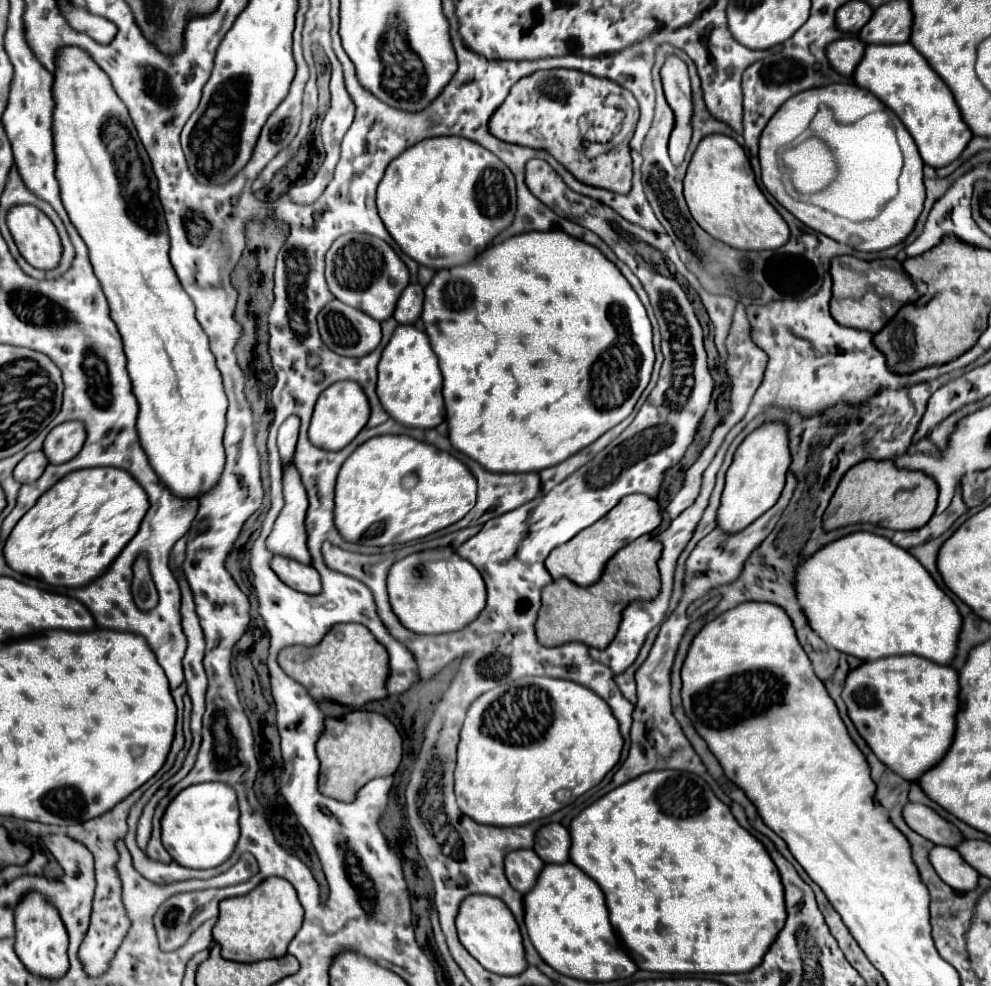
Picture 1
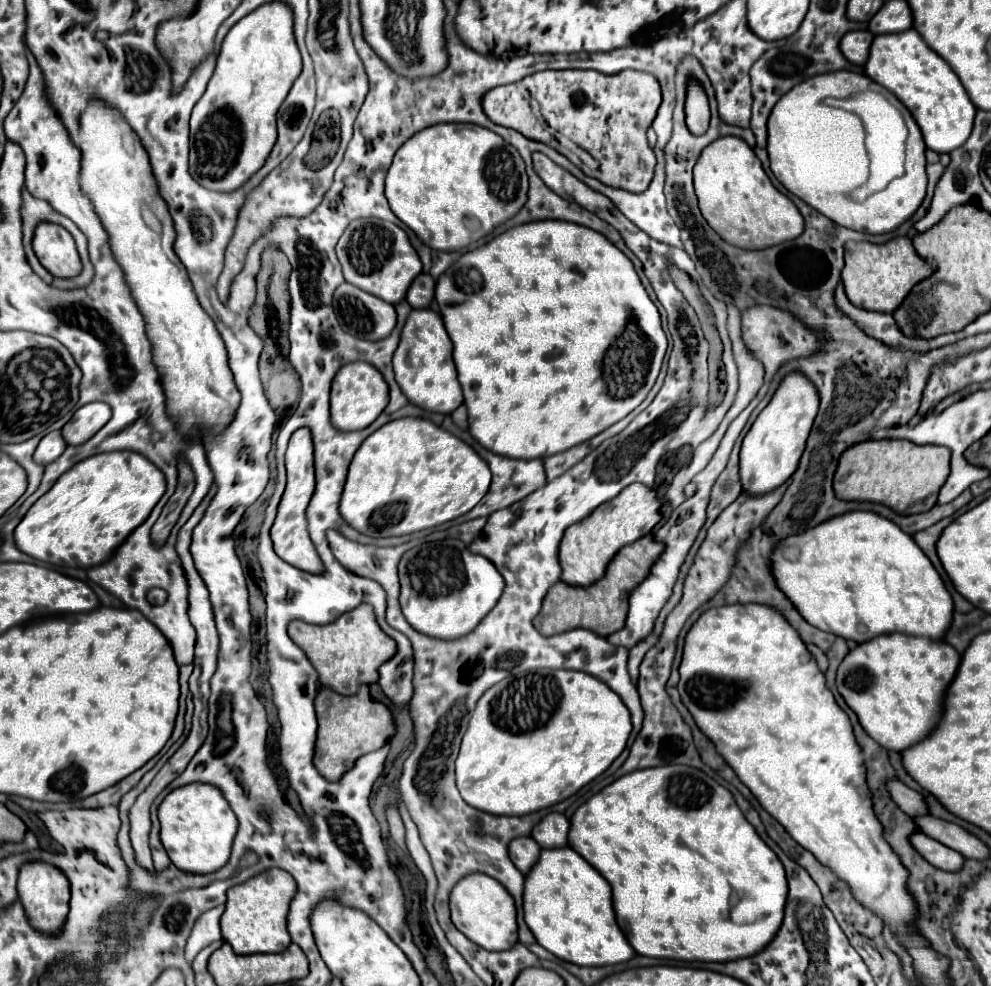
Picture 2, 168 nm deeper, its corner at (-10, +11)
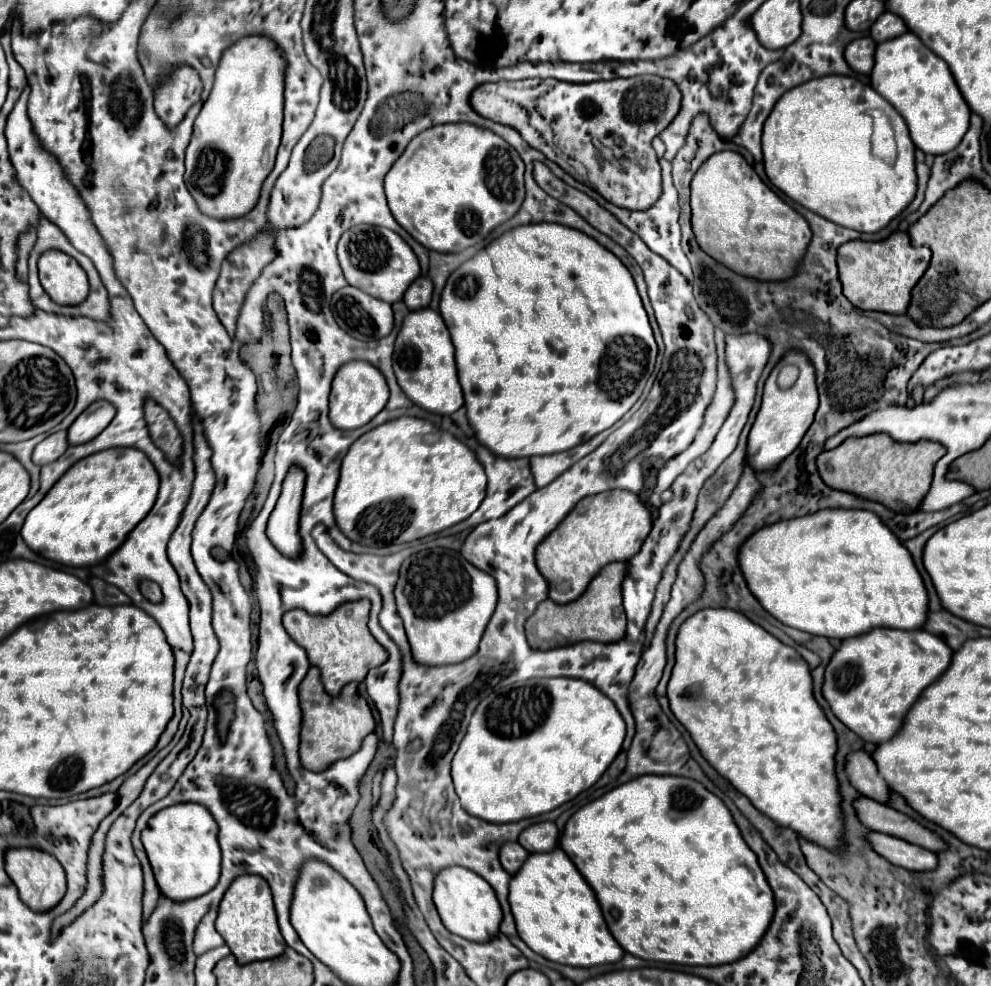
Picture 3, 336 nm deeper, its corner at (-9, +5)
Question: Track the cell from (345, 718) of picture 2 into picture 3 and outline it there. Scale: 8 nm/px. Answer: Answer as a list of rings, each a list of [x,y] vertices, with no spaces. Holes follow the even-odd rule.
[[[315,666],[309,668],[301,690],[301,708],[303,708],[303,728],[301,728],[301,764],[313,772],[327,770],[335,760],[343,760],[357,752],[367,734],[375,732],[373,712],[363,696],[357,694],[357,684],[351,682],[343,688],[343,692],[333,698],[325,692],[319,670]]]

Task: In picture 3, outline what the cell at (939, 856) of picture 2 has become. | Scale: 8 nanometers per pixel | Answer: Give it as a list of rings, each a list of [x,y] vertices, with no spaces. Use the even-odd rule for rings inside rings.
[[[871,832],[869,842],[873,844],[875,852],[885,856],[891,864],[907,868],[907,870],[935,870],[935,864],[939,864],[939,858],[935,852],[919,848],[911,842],[905,842],[895,836]]]

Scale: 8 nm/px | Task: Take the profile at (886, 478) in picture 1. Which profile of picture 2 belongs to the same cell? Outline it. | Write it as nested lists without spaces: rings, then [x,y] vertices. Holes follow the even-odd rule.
[[[864,440],[858,442],[850,448],[846,448],[840,458],[838,458],[838,468],[834,474],[834,490],[840,500],[868,500],[868,502],[880,502],[884,506],[892,506],[898,510],[898,502],[908,504],[902,508],[902,514],[916,514],[916,512],[926,512],[936,504],[938,490],[946,482],[950,474],[950,450],[946,446],[918,446],[908,440]]]

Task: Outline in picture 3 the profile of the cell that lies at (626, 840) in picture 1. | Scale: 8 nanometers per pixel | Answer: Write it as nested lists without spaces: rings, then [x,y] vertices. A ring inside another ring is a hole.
[[[647,774],[635,780],[629,780],[605,796],[597,798],[595,802],[583,806],[579,812],[575,812],[559,840],[561,848],[567,852],[567,856],[573,860],[573,864],[579,868],[579,872],[585,876],[589,886],[595,890],[597,900],[601,904],[605,922],[613,934],[613,938],[621,944],[621,948],[637,958],[653,960],[653,962],[673,962],[673,964],[689,964],[689,966],[719,966],[719,964],[731,964],[763,938],[763,932],[767,932],[767,924],[771,924],[771,916],[775,914],[775,898],[771,896],[771,886],[767,884],[767,878],[763,876],[763,870],[759,868],[759,860],[755,860],[755,852],[745,844],[729,808],[723,804],[721,798],[717,798],[713,792],[709,792],[701,782],[683,778],[683,776],[655,776]]]

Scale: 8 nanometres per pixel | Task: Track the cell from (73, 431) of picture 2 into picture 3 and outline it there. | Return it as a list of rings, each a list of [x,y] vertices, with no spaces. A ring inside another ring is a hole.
[[[103,400],[103,404],[95,404],[95,408],[89,408],[71,424],[67,432],[69,444],[75,446],[93,440],[95,436],[99,436],[99,432],[103,432],[103,428],[107,428],[113,416],[115,416],[115,408],[109,402]]]

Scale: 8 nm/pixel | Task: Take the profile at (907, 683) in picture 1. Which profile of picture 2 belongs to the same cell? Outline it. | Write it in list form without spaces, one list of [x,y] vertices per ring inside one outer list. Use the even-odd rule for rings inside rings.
[[[900,632],[882,634],[858,644],[840,662],[836,672],[836,690],[842,694],[846,704],[856,712],[858,722],[862,724],[866,734],[886,750],[898,752],[912,746],[912,742],[920,742],[920,738],[928,734],[928,730],[932,730],[932,722],[936,722],[938,714],[940,694],[944,694],[944,686],[952,682],[952,674],[956,674],[958,664],[960,654],[946,640],[906,636]]]

